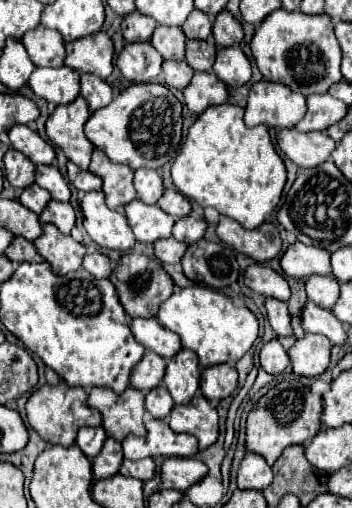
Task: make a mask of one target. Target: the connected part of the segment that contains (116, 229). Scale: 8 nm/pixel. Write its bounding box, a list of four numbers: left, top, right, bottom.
[81,190,135,250]

